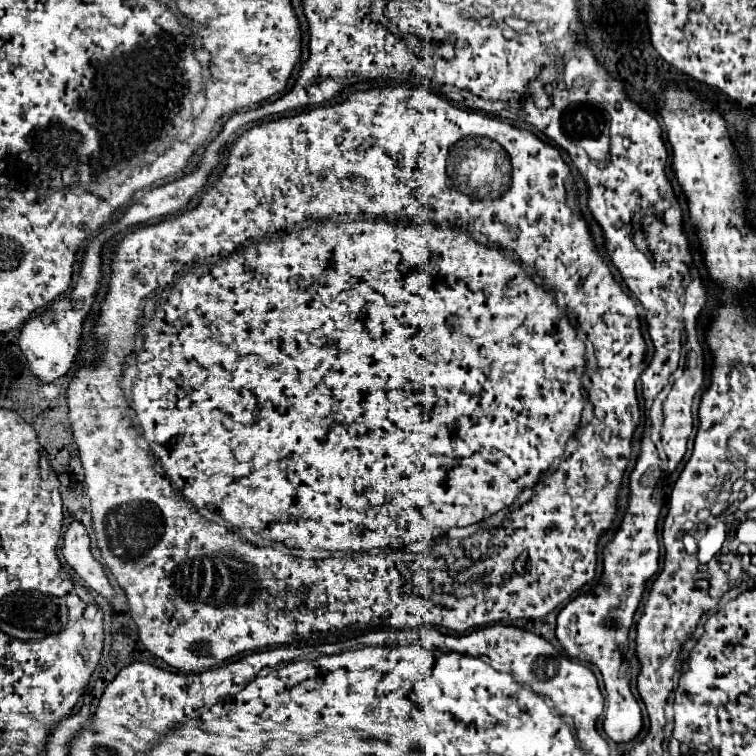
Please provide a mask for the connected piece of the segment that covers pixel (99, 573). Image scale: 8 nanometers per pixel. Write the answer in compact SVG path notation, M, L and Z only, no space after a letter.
M78 521L70 523L68 531L64 533L62 555L64 555L66 563L80 575L80 579L84 579L86 587L100 593L106 599L110 599L114 595L114 589L110 587L102 565L90 553L90 537L82 523L78 523Z

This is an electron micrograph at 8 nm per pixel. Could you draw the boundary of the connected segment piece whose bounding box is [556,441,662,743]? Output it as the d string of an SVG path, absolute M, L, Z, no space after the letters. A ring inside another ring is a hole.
M642 441L642 453L630 475L630 503L624 521L614 539L604 549L604 573L598 585L584 595L572 599L556 621L556 639L566 655L580 661L590 661L602 673L608 703L602 721L604 733L616 743L630 743L642 731L642 711L630 691L630 673L622 667L620 645L628 645L630 617L634 617L644 593L646 581L658 571L658 537L656 523L660 505L652 499L654 487L662 475L662 459L654 445ZM650 447L650 449L648 449Z

